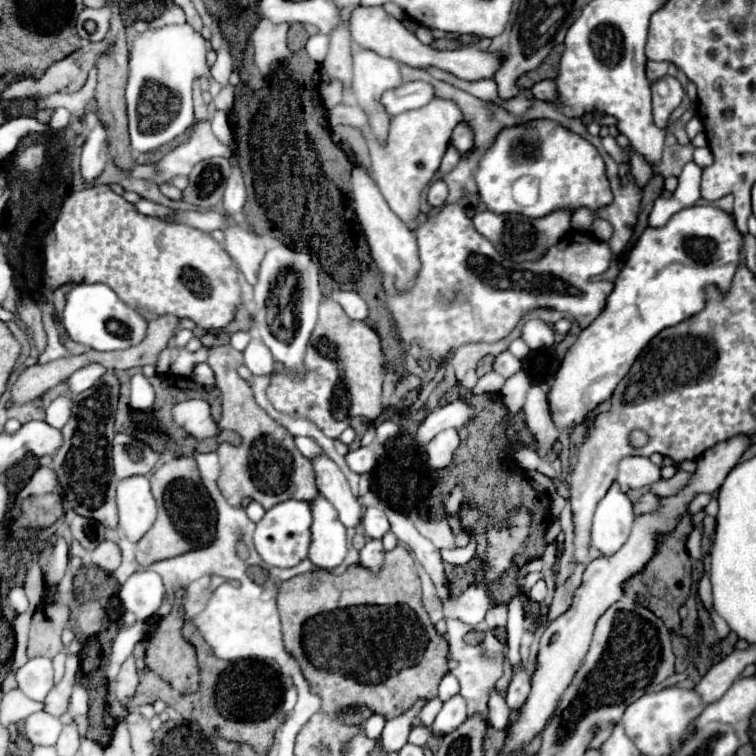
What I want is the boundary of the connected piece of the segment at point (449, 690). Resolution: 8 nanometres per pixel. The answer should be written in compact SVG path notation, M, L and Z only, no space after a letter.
M448 673L448 675L440 681L438 697L440 697L442 701L448 701L448 699L454 697L458 691L460 691L460 687L458 687L458 679L456 679L452 673Z

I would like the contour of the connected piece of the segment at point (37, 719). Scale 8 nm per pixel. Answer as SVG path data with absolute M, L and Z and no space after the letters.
M38 711L38 713L32 713L28 719L26 719L26 725L24 725L24 731L26 731L26 737L30 739L32 745L44 745L44 747L52 747L56 745L60 733L62 733L62 721L44 713L44 711Z

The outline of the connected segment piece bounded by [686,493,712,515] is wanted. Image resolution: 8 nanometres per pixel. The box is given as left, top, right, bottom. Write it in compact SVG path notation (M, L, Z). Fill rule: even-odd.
M698 493L698 495L694 495L694 499L688 503L688 509L686 509L686 513L690 513L690 515L694 515L694 513L698 513L700 509L704 509L708 503L710 503L710 495L704 495L704 493Z

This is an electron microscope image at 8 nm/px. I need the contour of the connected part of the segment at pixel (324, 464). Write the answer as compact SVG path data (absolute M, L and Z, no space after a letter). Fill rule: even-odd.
M326 455L316 457L316 461L312 461L312 465L314 465L314 473L316 473L318 491L324 497L328 497L328 501L332 501L332 505L338 509L340 521L346 527L360 525L362 523L362 505L352 495L350 485L344 479L338 465L332 459L328 459Z

